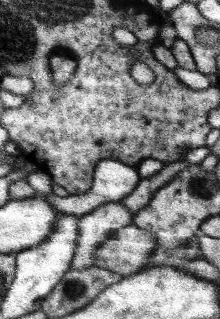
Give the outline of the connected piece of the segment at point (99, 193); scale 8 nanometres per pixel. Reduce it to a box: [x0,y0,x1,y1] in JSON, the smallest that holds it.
[45,159,140,217]

